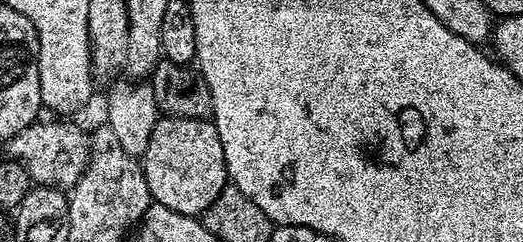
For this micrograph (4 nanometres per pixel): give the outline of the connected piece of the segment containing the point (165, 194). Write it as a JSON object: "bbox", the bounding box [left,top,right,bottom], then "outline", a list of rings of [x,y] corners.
{"bbox":[142,116,230,217],"outline":[[[161,116],[150,135],[142,168],[153,202],[187,217],[203,215],[230,183],[222,139],[208,119]]]}

